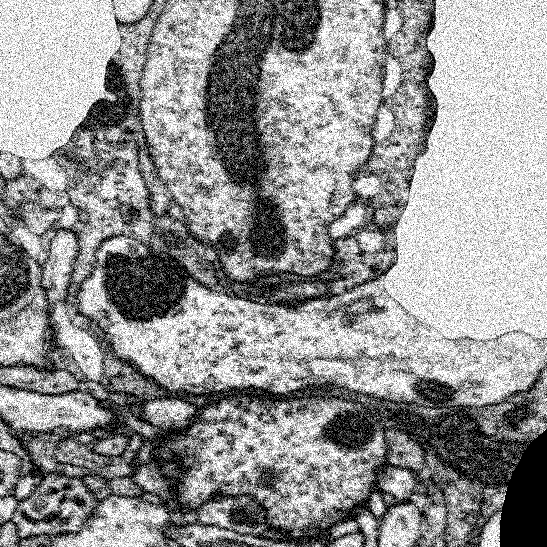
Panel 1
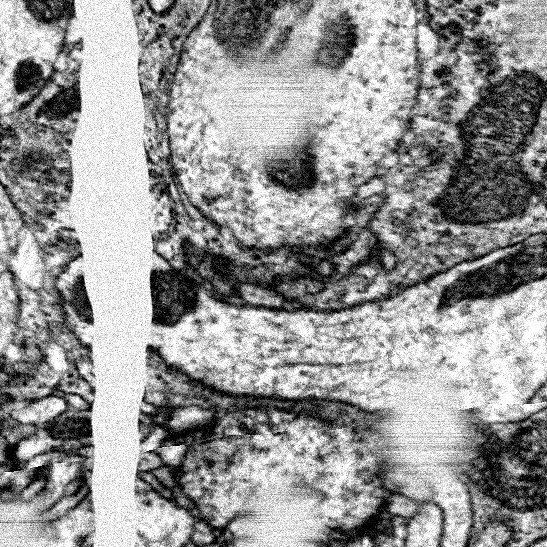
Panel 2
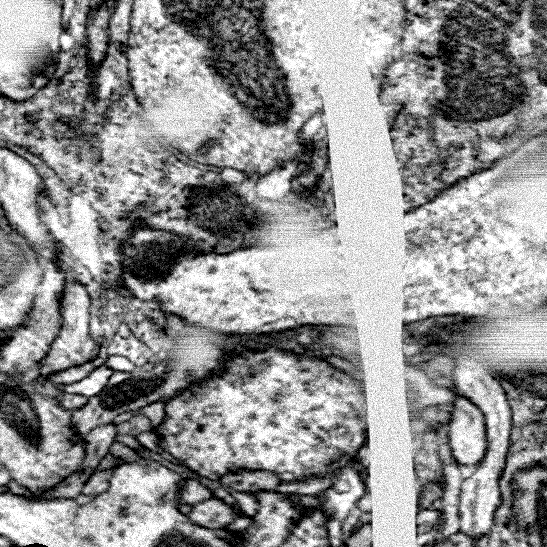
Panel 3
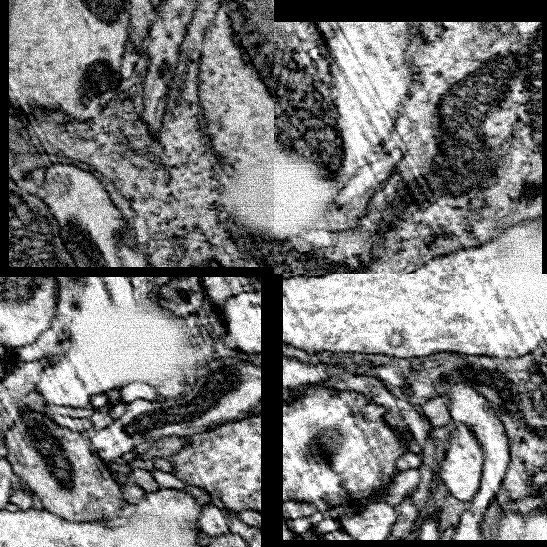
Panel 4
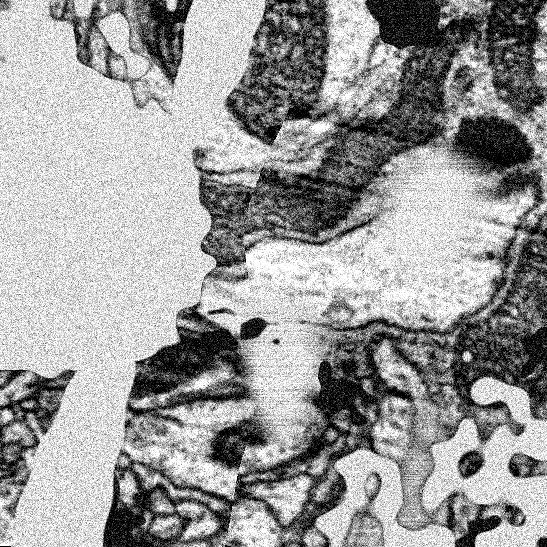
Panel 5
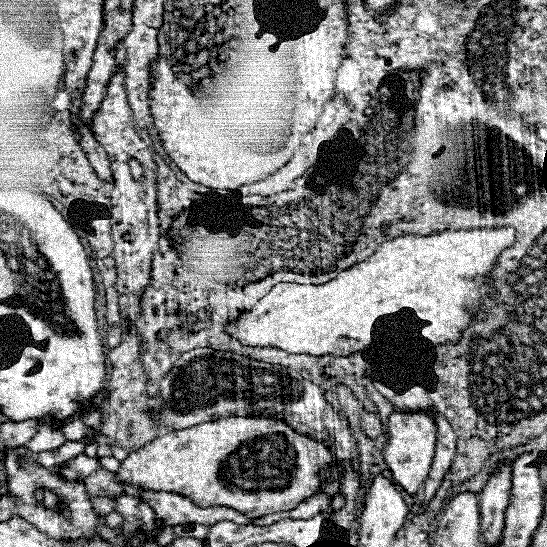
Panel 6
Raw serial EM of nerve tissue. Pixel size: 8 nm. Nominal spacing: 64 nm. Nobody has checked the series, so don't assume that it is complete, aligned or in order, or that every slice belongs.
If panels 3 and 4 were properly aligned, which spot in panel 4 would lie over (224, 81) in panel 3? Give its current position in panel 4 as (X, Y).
(278, 134)

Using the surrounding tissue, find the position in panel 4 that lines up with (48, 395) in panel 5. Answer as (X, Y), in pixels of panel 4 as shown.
(155, 437)

